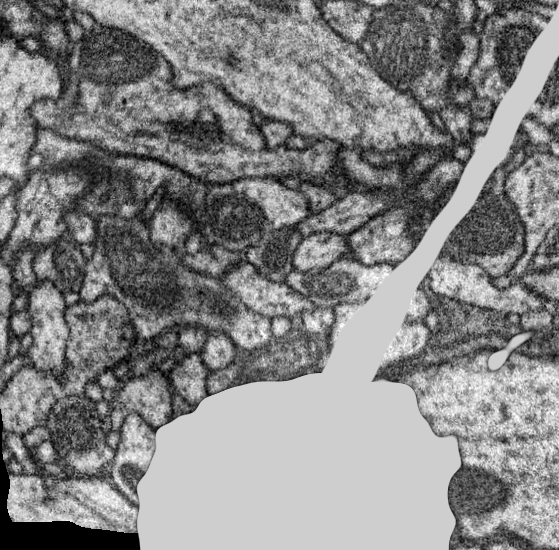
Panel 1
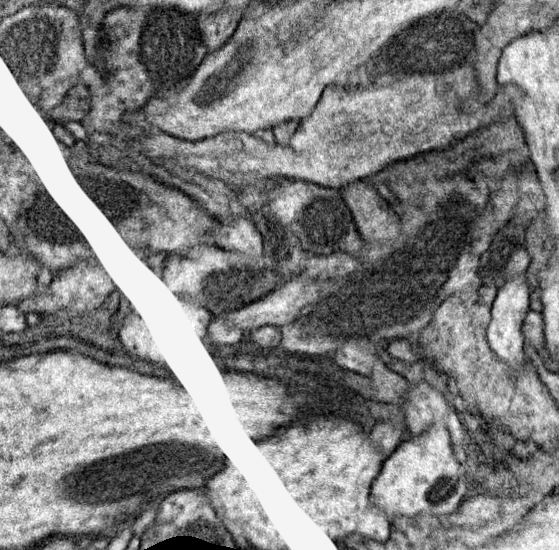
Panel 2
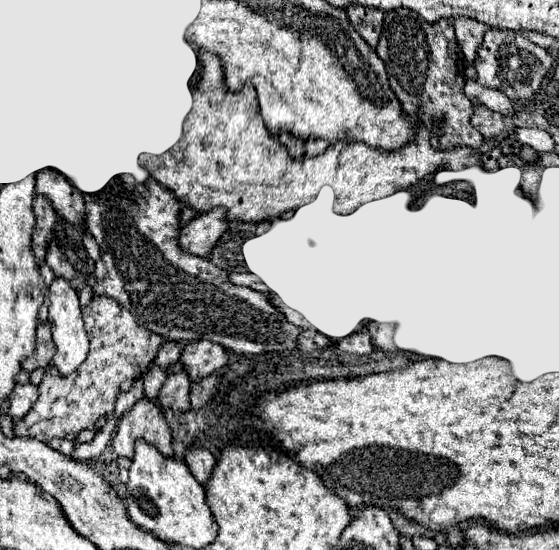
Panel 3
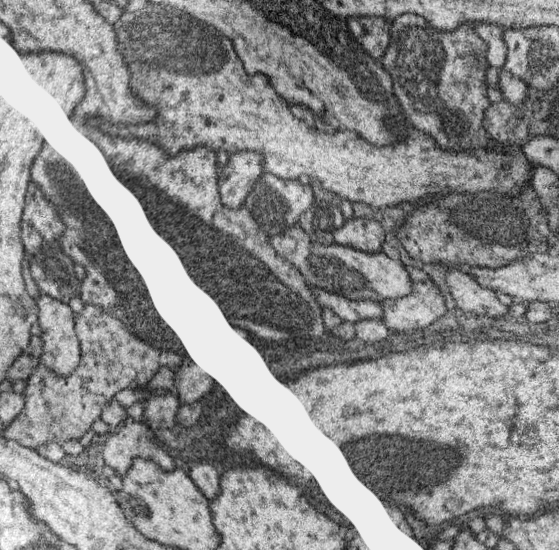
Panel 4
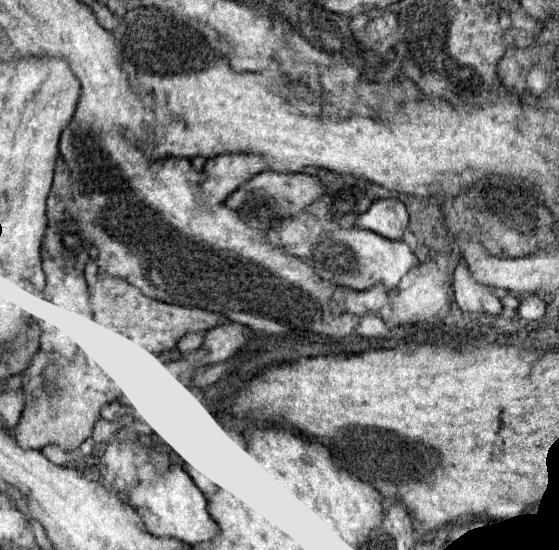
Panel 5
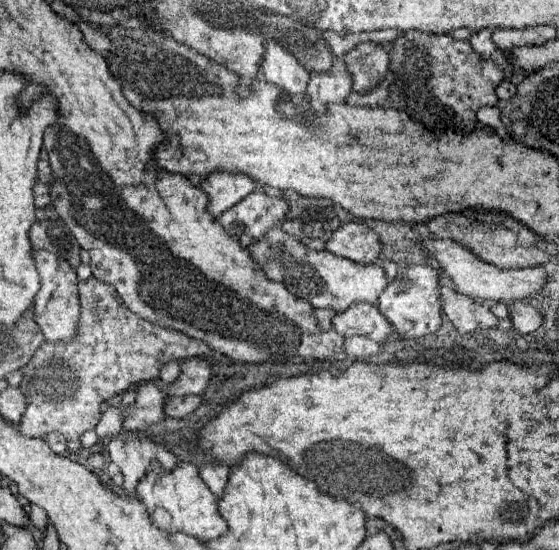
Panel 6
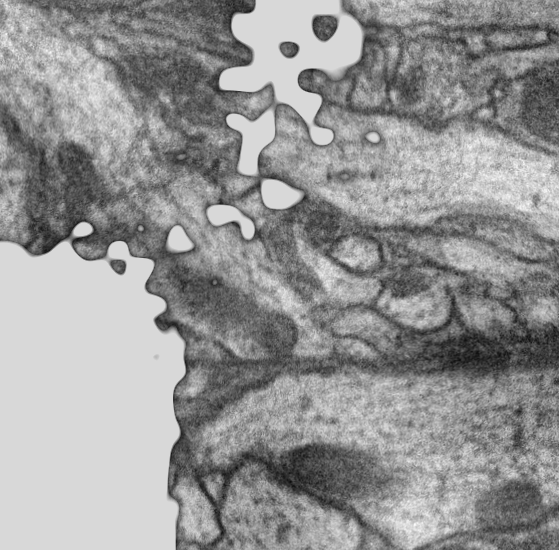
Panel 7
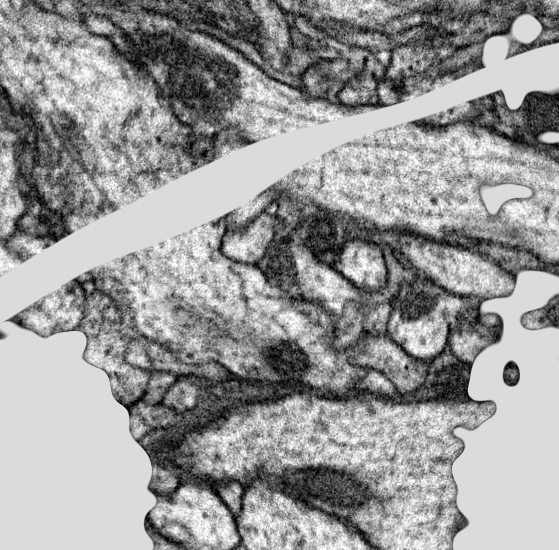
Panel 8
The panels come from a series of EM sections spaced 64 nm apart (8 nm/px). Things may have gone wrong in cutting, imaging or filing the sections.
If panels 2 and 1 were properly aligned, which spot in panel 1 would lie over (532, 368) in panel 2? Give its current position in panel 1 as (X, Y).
(24, 361)

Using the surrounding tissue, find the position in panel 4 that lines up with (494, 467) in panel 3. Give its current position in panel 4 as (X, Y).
(507, 451)

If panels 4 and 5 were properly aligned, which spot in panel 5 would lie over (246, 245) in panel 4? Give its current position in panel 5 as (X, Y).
(232, 246)

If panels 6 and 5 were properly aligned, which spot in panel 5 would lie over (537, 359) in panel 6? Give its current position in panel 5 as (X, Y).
(535, 348)

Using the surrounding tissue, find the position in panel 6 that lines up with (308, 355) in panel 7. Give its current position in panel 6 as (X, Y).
(318, 356)

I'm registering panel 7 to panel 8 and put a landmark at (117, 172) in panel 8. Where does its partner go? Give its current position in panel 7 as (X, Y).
(126, 194)

